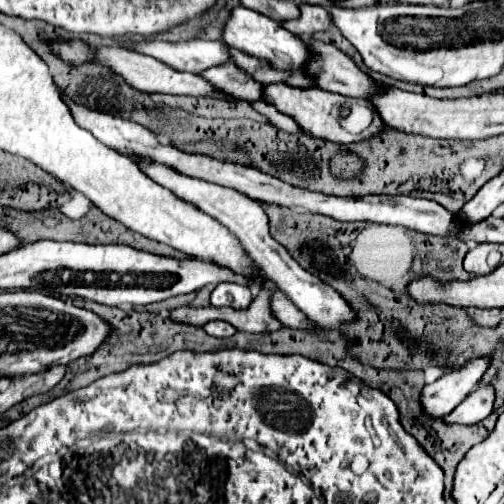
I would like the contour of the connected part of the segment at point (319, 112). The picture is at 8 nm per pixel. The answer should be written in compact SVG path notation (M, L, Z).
M273 82L273 84L265 86L265 100L269 104L273 104L279 112L293 116L297 120L297 124L305 132L311 132L317 138L327 138L327 140L337 142L337 144L351 144L351 142L359 142L359 140L375 138L385 128L385 122L381 120L381 116L375 114L369 130L365 130L363 134L349 134L343 128L343 124L341 124L341 120L345 118L345 96L333 94L333 92L325 92L319 86L313 86L313 88L293 88L291 84L277 84L277 82Z

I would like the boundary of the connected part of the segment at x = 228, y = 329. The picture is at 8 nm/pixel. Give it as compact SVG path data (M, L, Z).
M213 320L213 322L205 324L203 330L205 330L209 336L215 336L215 338L229 338L229 336L233 336L233 334L237 332L231 324L227 324L227 322L223 322L223 320Z

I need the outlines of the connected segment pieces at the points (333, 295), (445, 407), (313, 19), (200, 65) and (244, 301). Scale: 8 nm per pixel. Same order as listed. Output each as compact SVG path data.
M137 160L137 164L147 176L151 176L151 180L169 188L175 196L179 196L185 202L195 204L201 212L213 216L225 228L229 228L229 232L233 236L237 236L237 240L241 242L245 252L251 256L251 260L263 270L263 274L269 280L273 280L273 284L277 284L277 288L283 288L283 292L293 298L293 304L297 304L297 308L301 308L301 312L305 312L305 316L309 316L309 320L313 320L317 326L339 328L341 324L349 324L349 320L357 320L357 312L353 312L353 308L349 308L349 304L345 304L345 300L341 300L339 292L333 292L333 288L329 288L329 284L325 284L321 278L305 272L289 256L289 252L269 236L267 214L263 212L263 208L255 200L251 200L249 196L245 196L233 188L225 188L219 184L211 184L205 180L195 180L195 178L183 176L163 164L153 164L147 160Z
M469 360L469 364L427 384L421 394L423 410L429 416L447 416L481 382L483 374L485 360Z
M301 4L299 8L301 8L301 18L285 22L285 28L289 28L289 32L301 38L311 38L311 34L315 32L327 32L333 28L333 18L329 10L309 4Z
M155 40L155 42L137 44L131 48L141 54L157 58L175 70L193 72L193 74L199 74L217 64L231 62L229 46L223 40L189 40L189 42L177 42L177 44Z
M223 282L211 292L211 304L213 306L231 306L231 308L247 308L247 304L253 300L253 294L247 286L229 284Z

